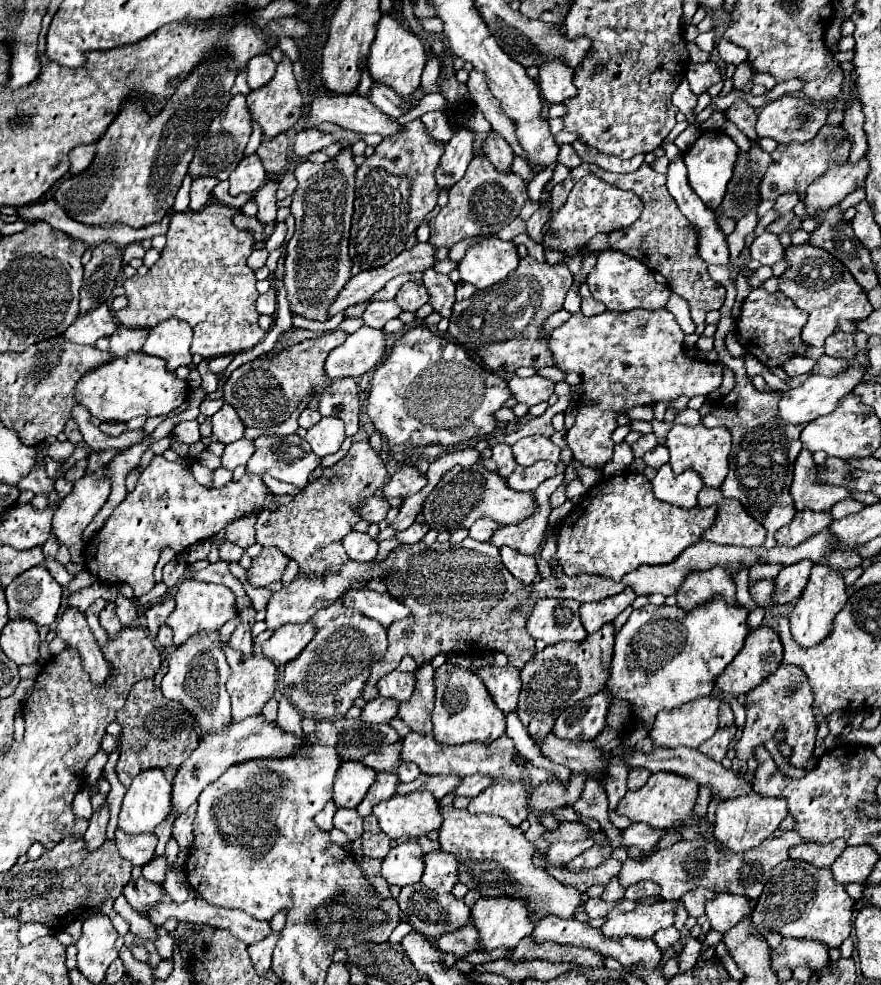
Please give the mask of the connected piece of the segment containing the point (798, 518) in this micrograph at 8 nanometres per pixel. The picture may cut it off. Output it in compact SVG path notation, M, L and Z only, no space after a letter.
M801 510L795 512L795 518L787 526L783 526L783 530L775 532L775 540L779 546L797 546L805 538L811 538L811 534L825 530L831 522L833 518L829 512Z

